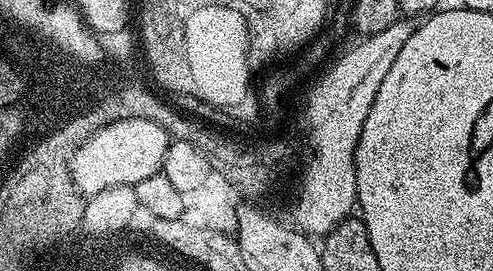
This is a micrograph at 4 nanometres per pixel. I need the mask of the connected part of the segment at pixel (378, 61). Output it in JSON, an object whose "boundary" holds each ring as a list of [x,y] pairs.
{"boundary":[[[400,17],[389,29],[381,29],[381,33],[373,33],[360,38],[356,47],[351,47],[335,64],[332,62],[308,86],[307,100],[303,103],[303,127],[307,130],[307,143],[311,146],[311,171],[303,175],[299,183],[299,200],[295,208],[289,211],[290,218],[302,223],[306,234],[314,237],[328,235],[342,219],[348,218],[356,206],[357,177],[355,176],[355,150],[361,137],[361,129],[365,125],[365,117],[369,117],[369,109],[373,109],[373,101],[377,97],[377,89],[381,89],[381,81],[389,74],[393,61],[397,61],[397,53],[401,53],[401,45],[409,41],[416,29],[410,18]]]}

